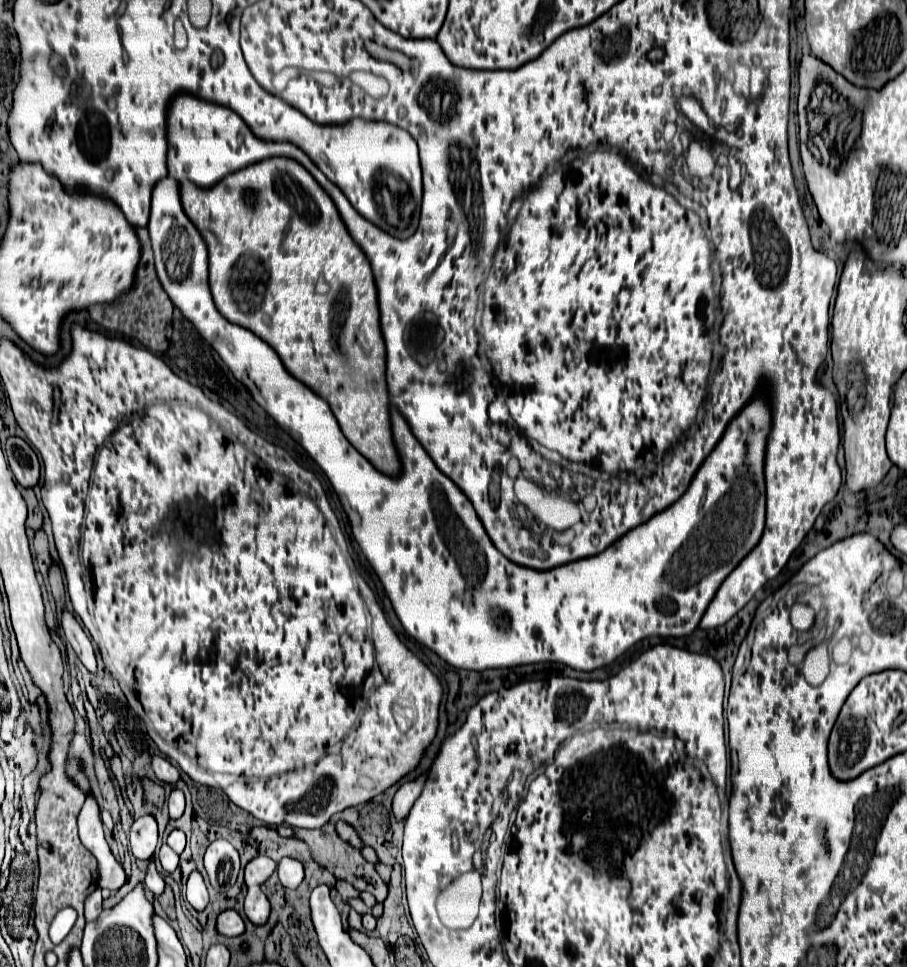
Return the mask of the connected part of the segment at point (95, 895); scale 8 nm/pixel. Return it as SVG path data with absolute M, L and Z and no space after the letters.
M98 887L98 889L94 889L86 897L86 905L84 905L84 917L86 917L86 921L98 919L100 911L102 911L102 895L100 895L100 887Z

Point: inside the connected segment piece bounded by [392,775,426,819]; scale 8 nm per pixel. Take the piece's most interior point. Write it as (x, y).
(405, 796)

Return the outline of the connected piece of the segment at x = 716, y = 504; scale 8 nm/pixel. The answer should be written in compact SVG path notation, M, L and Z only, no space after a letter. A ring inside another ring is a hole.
M166 177L166 179L160 179L152 191L152 209L150 209L150 223L148 223L148 231L150 231L150 239L152 239L152 249L154 249L154 261L156 261L156 273L158 273L158 279L164 287L164 291L168 293L168 297L172 299L172 303L182 311L182 315L186 319L192 321L192 325L198 329L198 333L210 341L210 345L218 351L218 355L222 357L222 361L230 367L230 371L234 373L234 377L246 385L246 389L252 393L252 397L256 399L258 405L262 405L272 417L274 421L286 431L292 435L298 435L298 441L300 445L308 451L308 455L320 465L320 469L328 475L334 491L338 493L340 501L342 501L342 507L350 519L350 527L352 527L352 533L354 533L354 539L356 543L360 545L362 553L366 555L366 559L370 561L370 565L374 567L376 575L380 577L384 589L386 589L386 595L390 597L392 601L392 607L402 623L402 627L422 645L426 645L428 649L432 649L434 653L438 653L446 663L458 667L458 669L472 669L472 671L484 671L484 669L502 669L518 667L518 665L528 665L528 663L564 663L572 669L578 669L578 671L594 671L598 667L604 667L608 663L612 663L614 659L618 659L626 649L630 649L634 643L638 643L640 639L644 637L652 637L652 635L658 635L658 637L684 637L684 635L690 635L706 607L710 605L710 601L714 599L718 587L722 585L722 581L738 567L738 563L758 545L762 533L764 533L764 519L766 519L766 485L764 485L764 457L766 457L766 441L768 441L768 435L770 435L770 429L772 429L772 409L770 409L770 399L768 399L768 391L766 389L760 389L756 391L756 395L746 403L746 407L742 407L742 411L728 423L722 439L718 441L718 445L710 451L708 459L700 465L700 469L696 471L696 475L692 477L688 489L684 491L684 495L672 503L670 507L666 507L664 511L660 511L658 515L654 515L652 519L648 519L646 523L642 523L638 529L634 531L628 531L622 539L618 539L616 543L612 543L606 551L590 557L590 559L578 559L574 563L566 563L566 565L560 565L560 567L554 567L550 571L536 571L536 569L530 569L530 567L522 567L522 565L516 565L512 563L510 559L506 559L496 547L494 543L490 541L482 521L478 519L470 499L454 485L452 479L448 479L446 475L442 475L438 471L438 467L434 465L434 461L430 459L430 455L424 451L424 447L418 443L418 439L414 437L414 433L410 431L410 425L406 423L406 419L394 409L390 407L390 419L392 419L392 437L394 437L394 445L396 445L396 451L398 451L398 457L400 457L400 463L402 463L402 471L400 475L384 475L380 473L378 469L372 467L372 463L362 457L348 441L346 437L342 435L340 427L338 427L338 421L334 417L334 413L330 411L330 405L320 397L316 395L310 387L306 387L302 381L294 379L284 363L280 361L278 353L266 343L262 341L258 335L254 335L252 331L240 327L240 325L232 325L230 321L226 321L214 301L212 301L212 295L210 295L210 287L208 287L208 249L206 249L206 243L202 239L202 235L198 233L198 229L194 227L194 223L186 217L184 209L182 209L182 201L180 201L180 183L172 177Z

